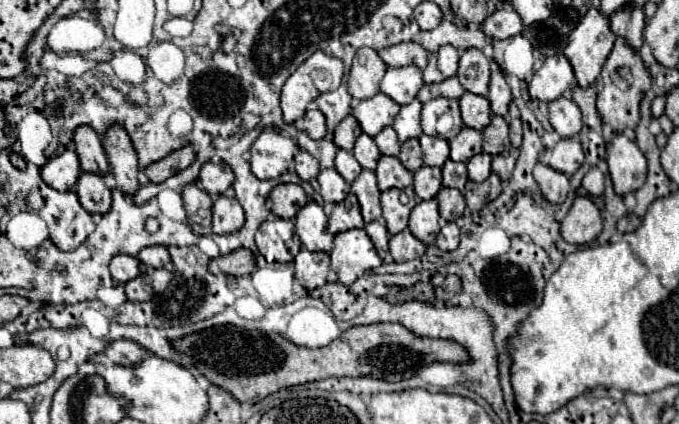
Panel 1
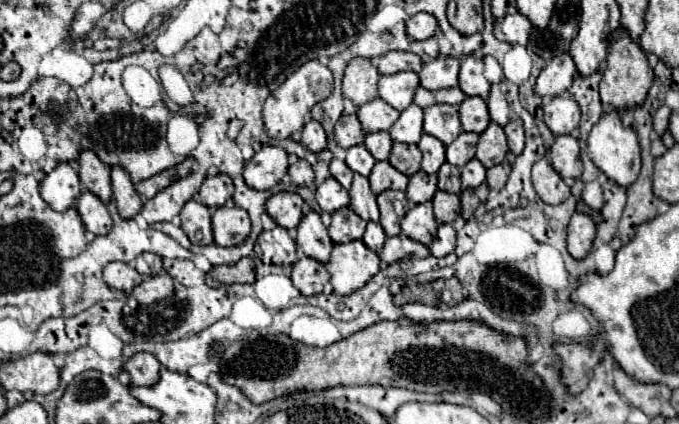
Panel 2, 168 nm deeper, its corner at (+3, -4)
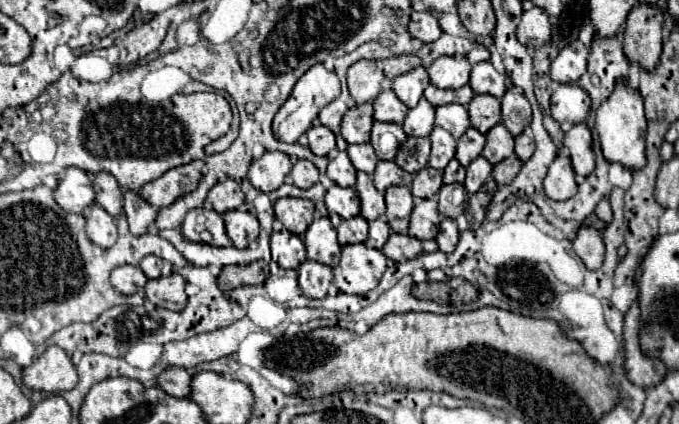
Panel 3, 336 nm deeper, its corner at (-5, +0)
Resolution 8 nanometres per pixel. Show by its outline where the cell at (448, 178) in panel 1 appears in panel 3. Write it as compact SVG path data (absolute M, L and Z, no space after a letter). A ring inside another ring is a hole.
M451 159L449 165L445 167L443 183L463 183L463 181L465 181L465 167L457 159Z

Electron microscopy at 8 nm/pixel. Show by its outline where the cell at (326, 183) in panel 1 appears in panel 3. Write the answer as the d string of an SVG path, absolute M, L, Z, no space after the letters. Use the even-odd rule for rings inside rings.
M331 185L327 189L325 203L327 203L327 209L331 213L341 215L343 219L359 215L359 197L357 197L355 189L345 189L345 187L339 187L339 185Z

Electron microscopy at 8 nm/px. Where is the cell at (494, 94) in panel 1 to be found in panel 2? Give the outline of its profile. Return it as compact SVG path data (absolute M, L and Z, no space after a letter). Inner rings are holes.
M491 85L491 95L487 99L487 105L489 105L489 113L491 113L491 119L505 127L509 123L509 103L505 99L505 93L501 91L499 85Z

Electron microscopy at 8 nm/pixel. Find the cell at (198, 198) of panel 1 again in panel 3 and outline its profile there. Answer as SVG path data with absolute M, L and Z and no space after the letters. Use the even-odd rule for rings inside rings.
M197 207L191 209L181 225L181 233L185 239L189 241L201 241L201 233L209 231L213 235L211 245L217 247L229 247L231 241L225 233L225 225L221 215L215 209L205 209L205 207Z

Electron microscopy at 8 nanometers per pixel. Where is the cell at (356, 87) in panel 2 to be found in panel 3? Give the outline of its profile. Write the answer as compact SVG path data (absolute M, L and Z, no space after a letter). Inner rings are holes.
M361 59L353 63L347 71L349 93L357 105L371 103L385 87L385 75L371 59Z

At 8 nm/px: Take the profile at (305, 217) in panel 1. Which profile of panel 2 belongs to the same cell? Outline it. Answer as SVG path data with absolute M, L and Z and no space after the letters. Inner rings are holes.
M309 211L307 215L303 215L299 227L297 227L297 237L295 237L297 249L301 255L311 257L319 263L327 263L331 249L333 249L333 241L327 233L327 227L323 225L319 213Z

